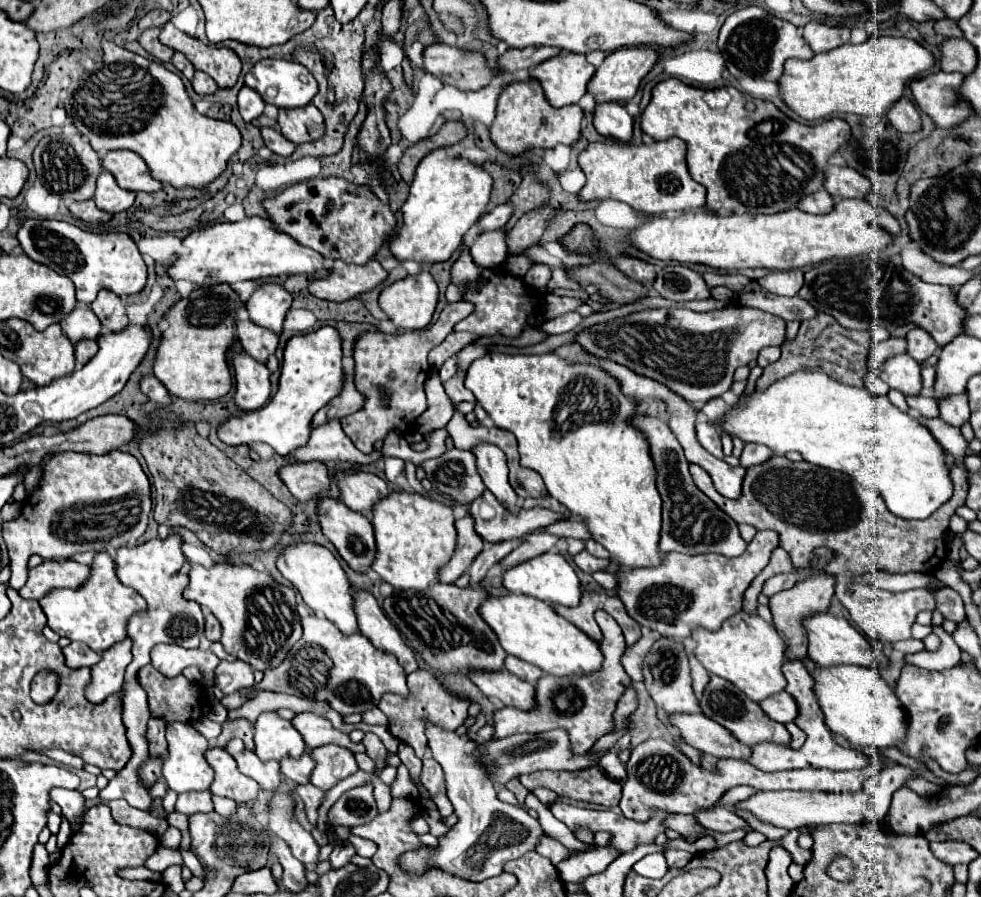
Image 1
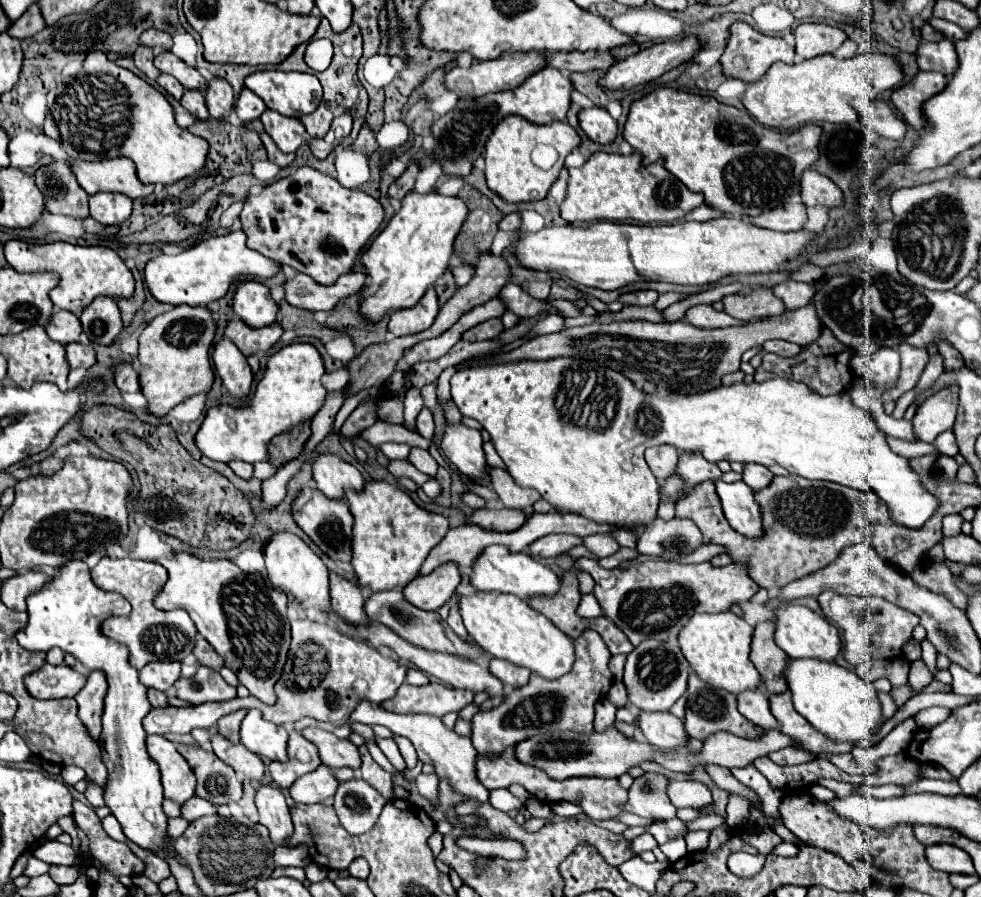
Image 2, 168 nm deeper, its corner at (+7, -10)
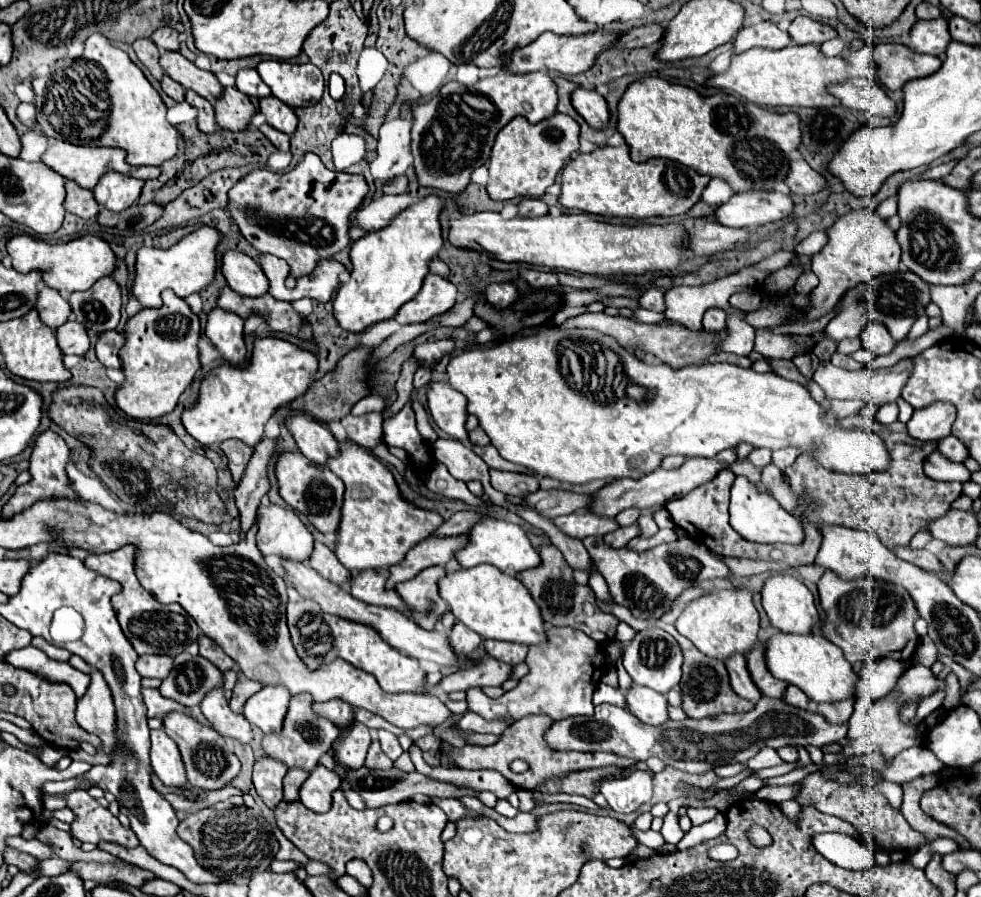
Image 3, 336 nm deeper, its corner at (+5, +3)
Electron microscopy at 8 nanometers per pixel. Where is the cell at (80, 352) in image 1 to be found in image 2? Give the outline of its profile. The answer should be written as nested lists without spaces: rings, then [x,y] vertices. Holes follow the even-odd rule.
[[[80,342],[66,344],[66,358],[72,368],[92,368],[96,362],[96,356],[92,352],[86,352]]]

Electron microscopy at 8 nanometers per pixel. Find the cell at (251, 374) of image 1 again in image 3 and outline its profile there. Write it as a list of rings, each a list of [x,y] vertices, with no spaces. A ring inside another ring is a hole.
[[[214,307],[208,313],[204,333],[218,347],[220,355],[228,363],[240,365],[246,361],[246,345],[244,345],[242,329],[244,329],[244,321],[236,313]]]

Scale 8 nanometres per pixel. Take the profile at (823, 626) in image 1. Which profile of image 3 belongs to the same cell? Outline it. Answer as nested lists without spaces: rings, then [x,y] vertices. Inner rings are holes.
[[[792,575],[766,579],[762,587],[762,607],[770,623],[784,633],[810,633],[820,625],[812,593]]]

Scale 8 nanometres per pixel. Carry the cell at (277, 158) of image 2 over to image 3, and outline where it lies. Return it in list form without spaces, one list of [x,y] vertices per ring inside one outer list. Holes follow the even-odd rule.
[[[260,125],[260,131],[276,145],[276,149],[280,149],[280,151],[290,151],[290,137],[288,135],[284,135],[282,131],[276,131],[274,127],[270,127],[270,125]]]

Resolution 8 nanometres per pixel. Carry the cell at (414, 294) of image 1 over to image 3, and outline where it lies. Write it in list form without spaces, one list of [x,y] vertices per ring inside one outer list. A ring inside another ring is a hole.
[[[428,273],[424,277],[424,285],[420,293],[412,301],[408,301],[404,307],[400,307],[394,319],[400,325],[424,323],[436,315],[450,311],[456,305],[456,299],[458,299],[458,291],[448,279]]]

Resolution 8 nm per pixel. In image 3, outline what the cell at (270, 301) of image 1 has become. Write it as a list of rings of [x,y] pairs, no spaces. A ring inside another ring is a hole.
[[[224,251],[220,269],[232,291],[244,297],[258,297],[268,293],[268,279],[252,257],[240,251]]]

